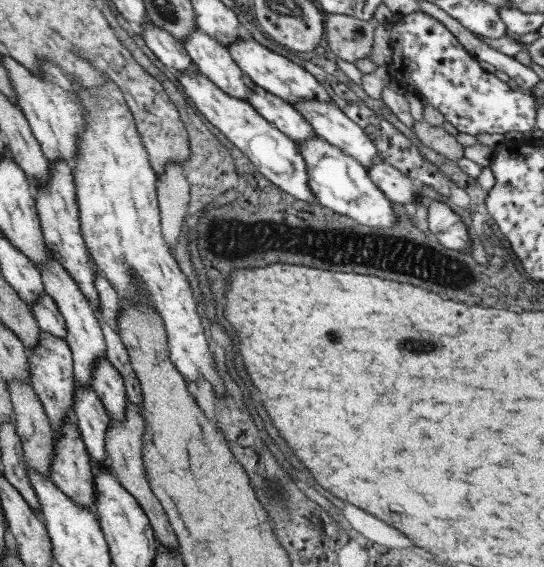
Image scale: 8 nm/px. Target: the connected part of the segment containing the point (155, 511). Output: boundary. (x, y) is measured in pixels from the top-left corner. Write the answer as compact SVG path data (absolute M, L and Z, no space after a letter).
M128 400L124 417L121 420L110 418L110 427L107 429L104 440L106 455L108 456L107 460L119 484L137 499L139 506L141 506L144 513L148 516L159 546L163 546L165 549L169 546L171 550L177 550L177 536L171 530L171 524L167 522L167 514L163 512L159 500L153 496L151 485L148 483L142 453L144 432L145 423L141 412L136 404Z

